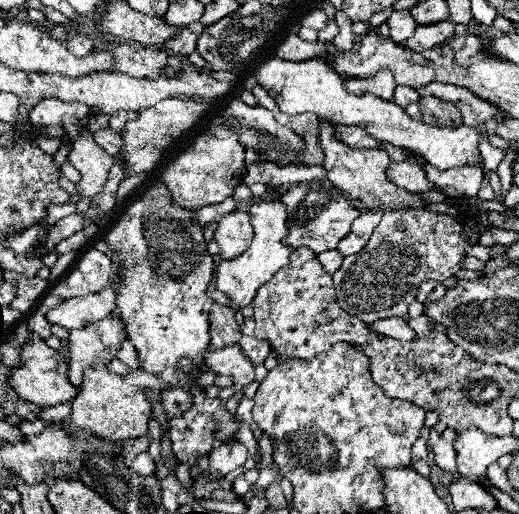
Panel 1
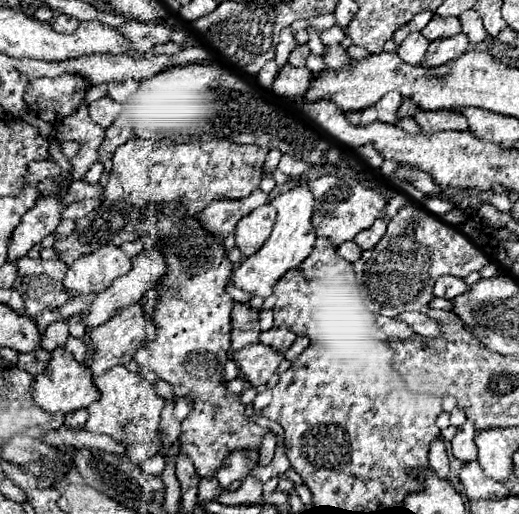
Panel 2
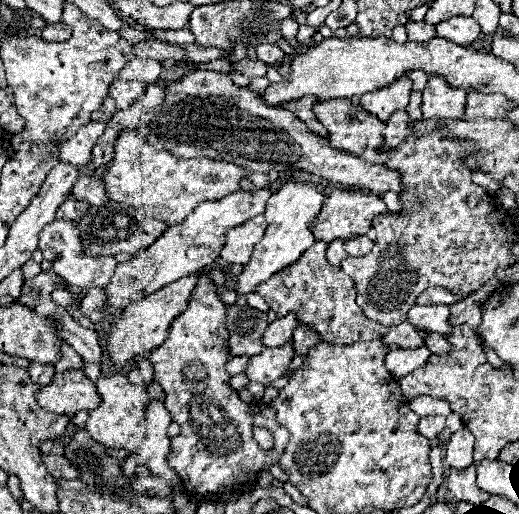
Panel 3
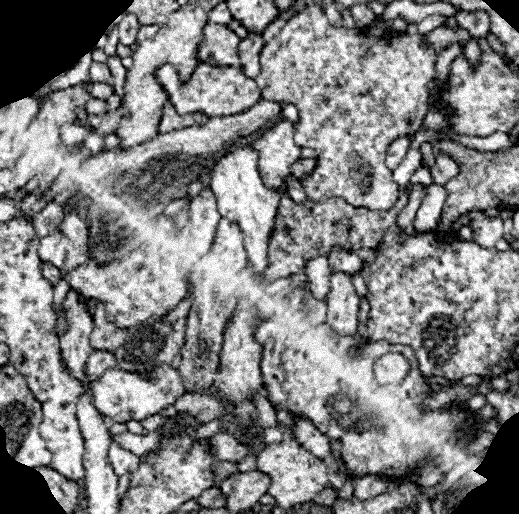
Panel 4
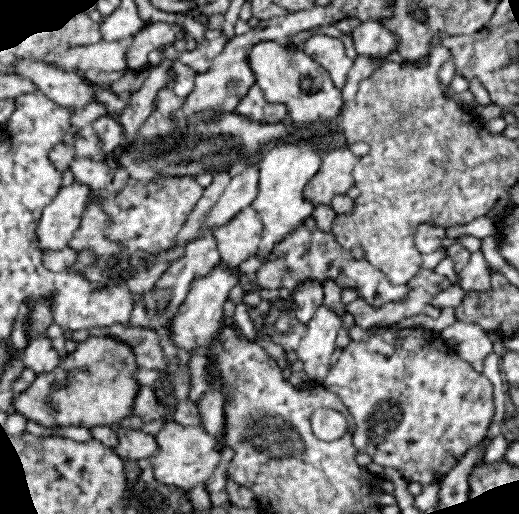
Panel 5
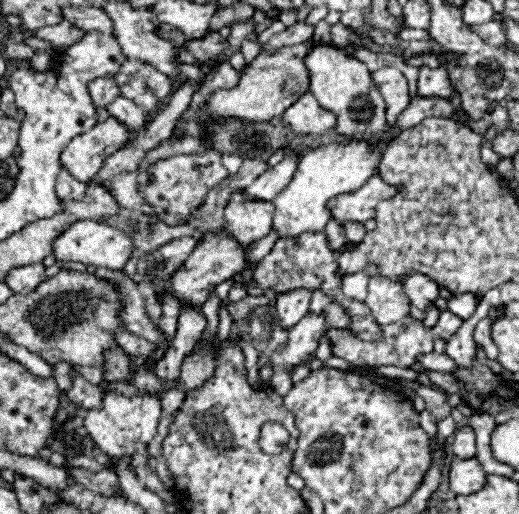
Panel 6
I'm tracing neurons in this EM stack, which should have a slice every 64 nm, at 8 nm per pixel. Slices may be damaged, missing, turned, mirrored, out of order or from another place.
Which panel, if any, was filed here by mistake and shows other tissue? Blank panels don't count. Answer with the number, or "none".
none

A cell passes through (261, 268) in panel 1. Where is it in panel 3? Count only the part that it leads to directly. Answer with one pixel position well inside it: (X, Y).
(290, 213)

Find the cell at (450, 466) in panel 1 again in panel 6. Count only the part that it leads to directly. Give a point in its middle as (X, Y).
(464, 446)

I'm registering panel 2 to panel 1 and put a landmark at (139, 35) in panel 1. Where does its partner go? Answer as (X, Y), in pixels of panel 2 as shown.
(133, 11)

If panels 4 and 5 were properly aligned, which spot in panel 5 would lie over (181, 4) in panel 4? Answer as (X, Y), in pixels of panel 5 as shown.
(316, 5)

